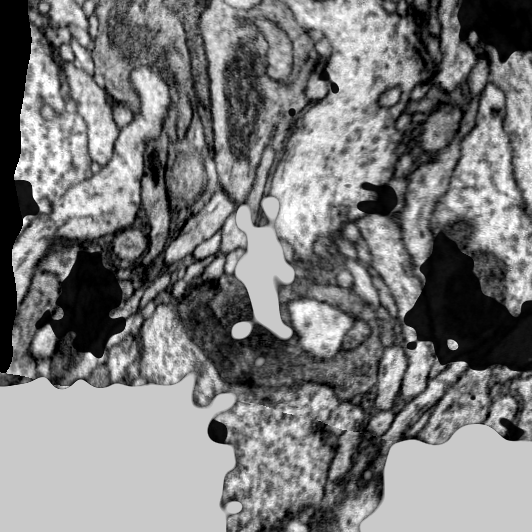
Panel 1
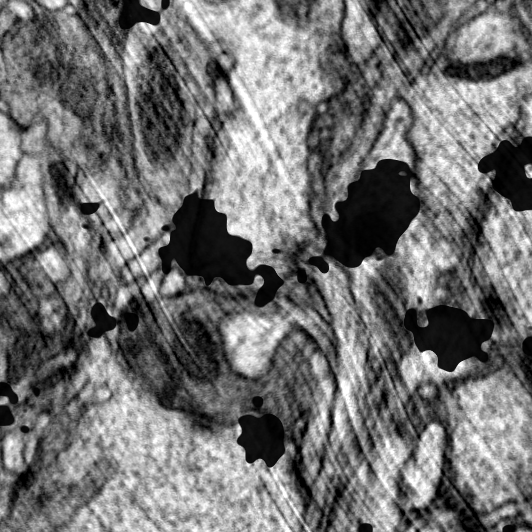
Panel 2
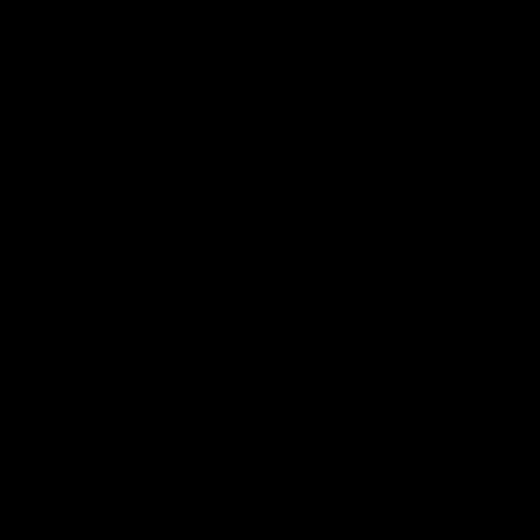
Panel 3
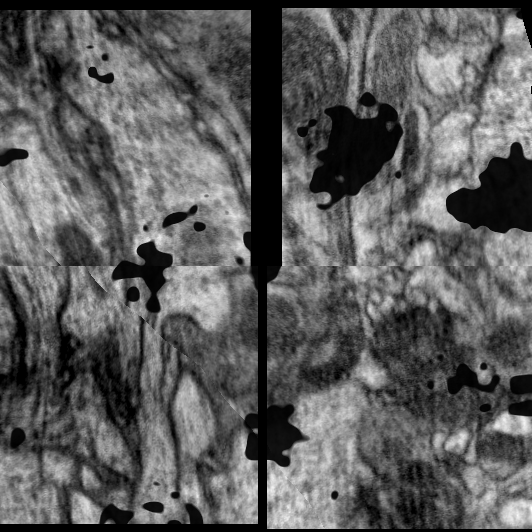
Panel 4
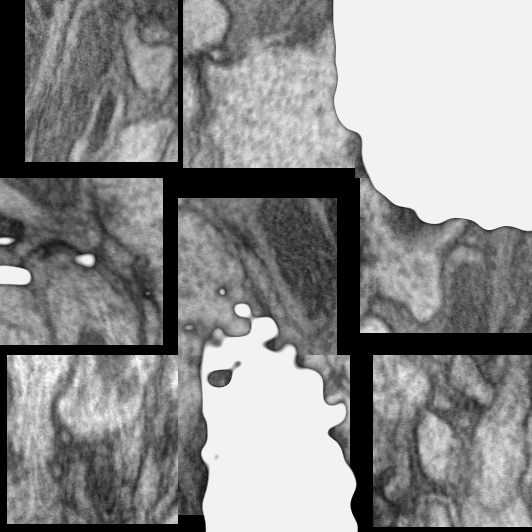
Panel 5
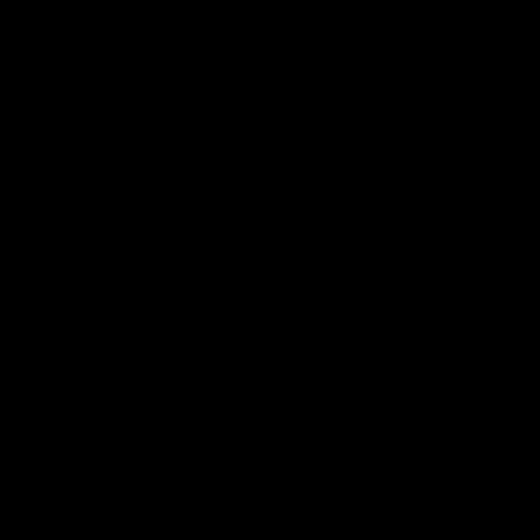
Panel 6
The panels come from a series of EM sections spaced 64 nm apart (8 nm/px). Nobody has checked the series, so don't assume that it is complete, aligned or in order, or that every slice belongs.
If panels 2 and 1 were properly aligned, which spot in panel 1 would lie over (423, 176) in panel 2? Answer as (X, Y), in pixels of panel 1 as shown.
(519, 178)

